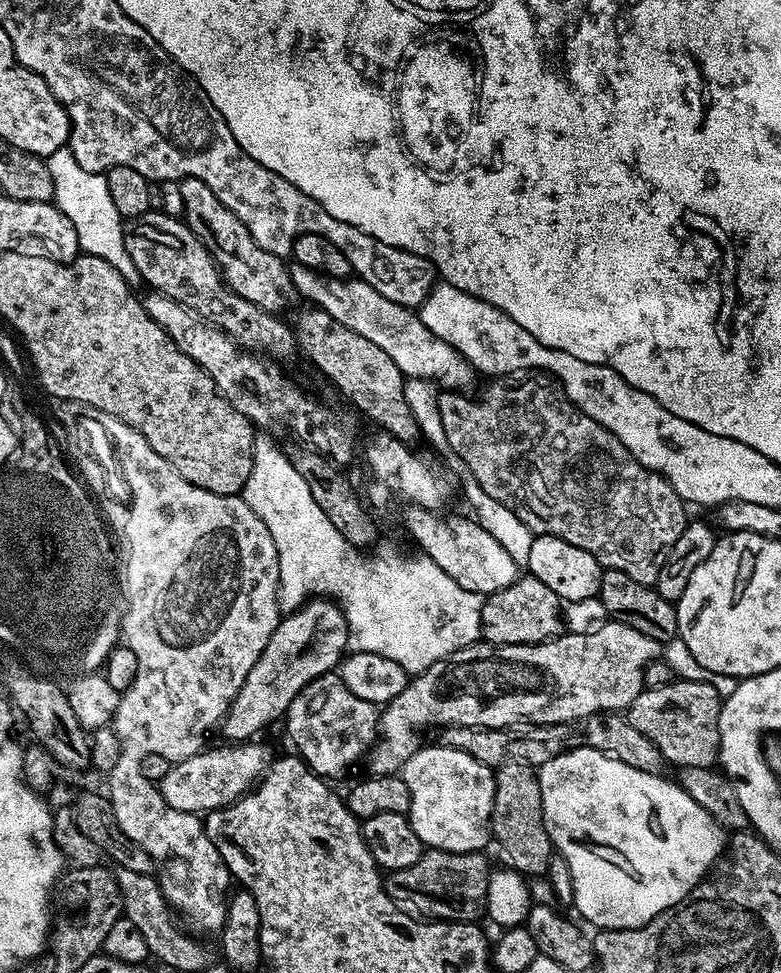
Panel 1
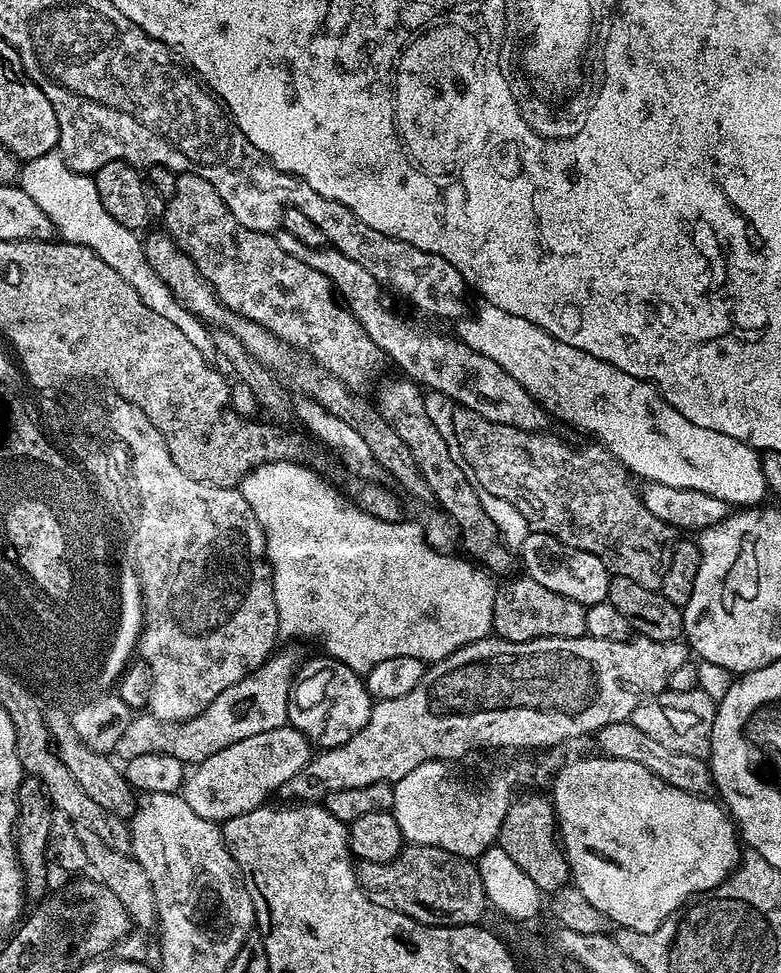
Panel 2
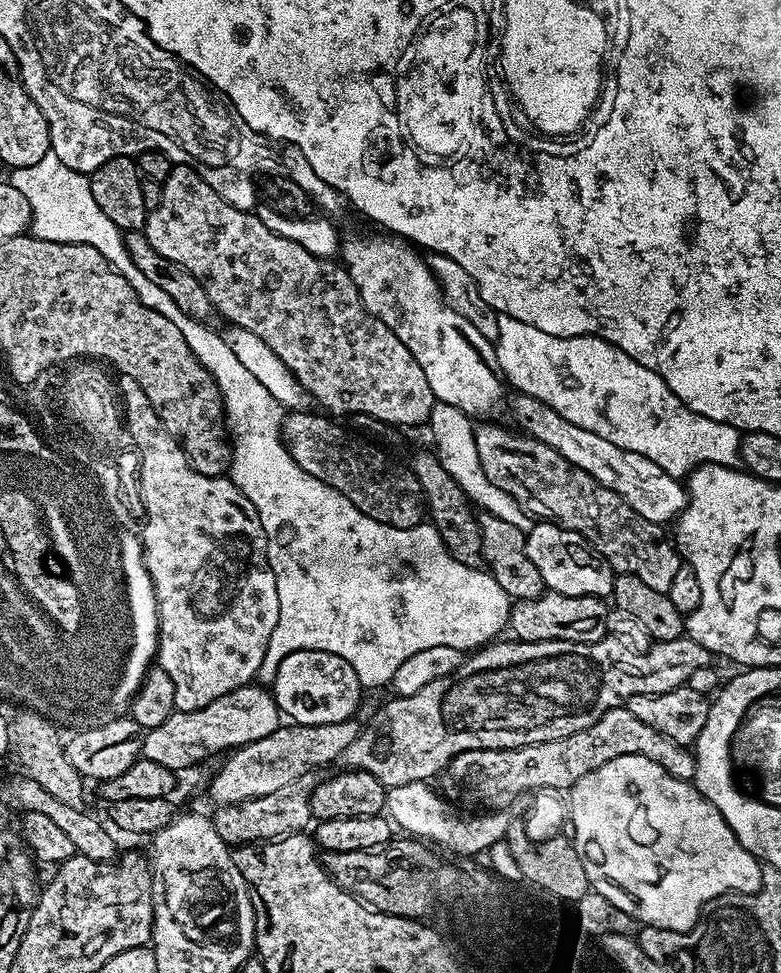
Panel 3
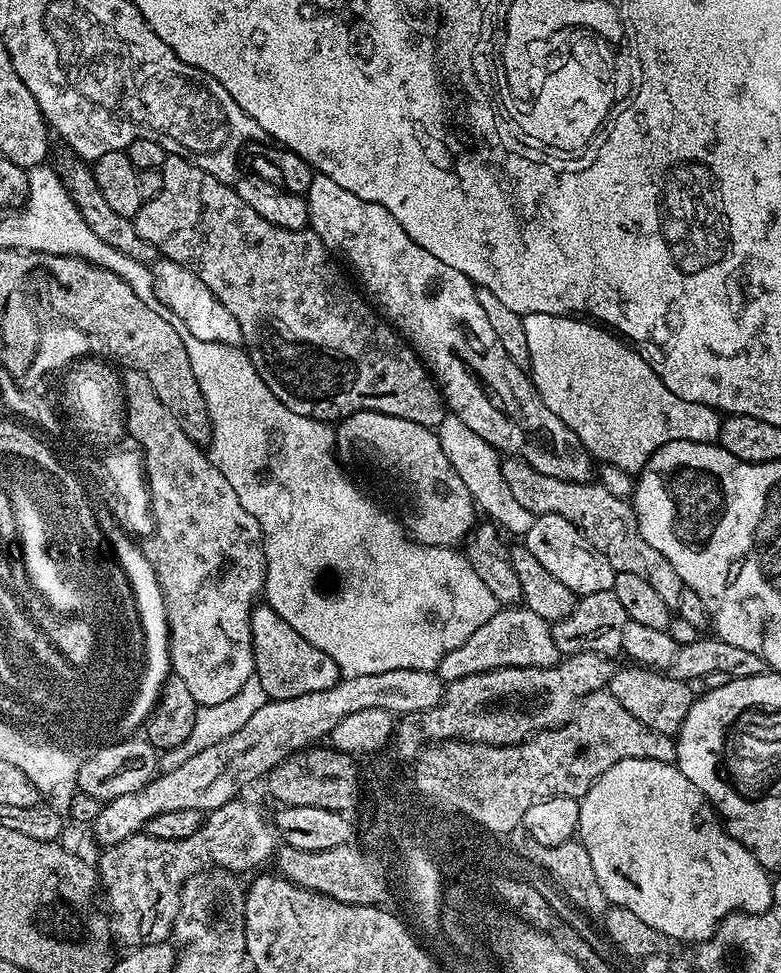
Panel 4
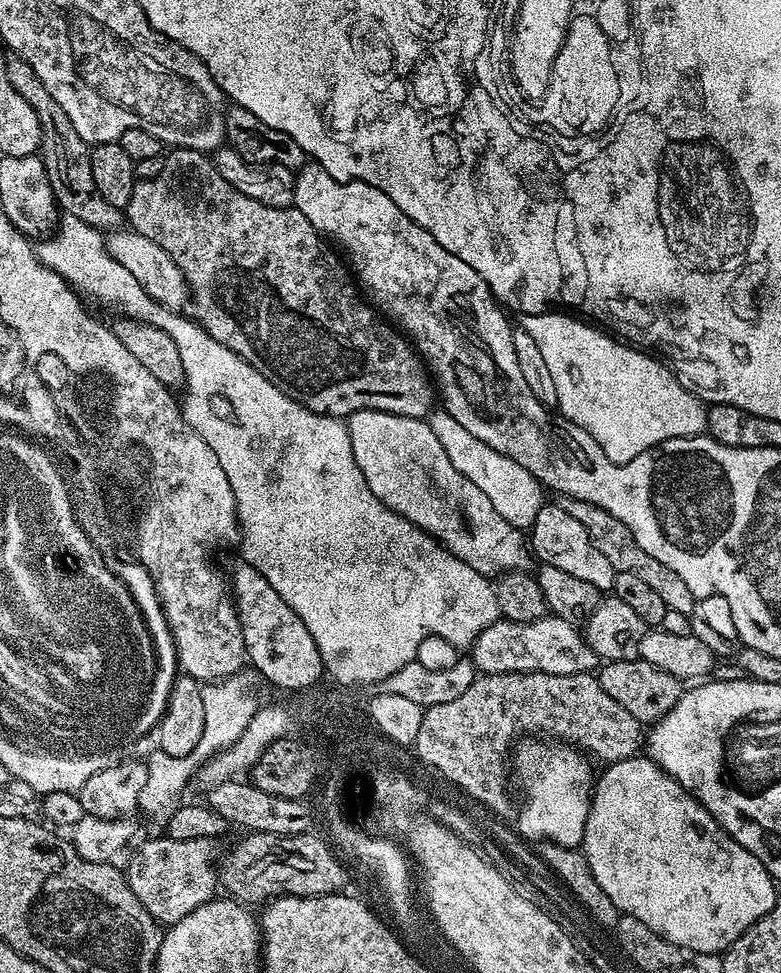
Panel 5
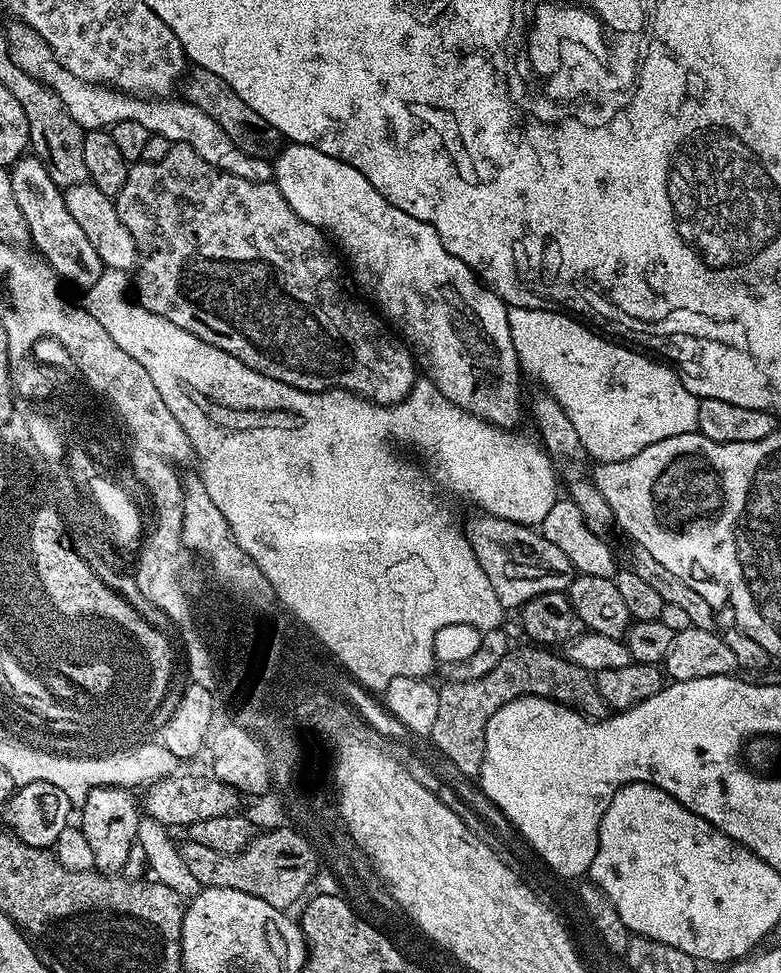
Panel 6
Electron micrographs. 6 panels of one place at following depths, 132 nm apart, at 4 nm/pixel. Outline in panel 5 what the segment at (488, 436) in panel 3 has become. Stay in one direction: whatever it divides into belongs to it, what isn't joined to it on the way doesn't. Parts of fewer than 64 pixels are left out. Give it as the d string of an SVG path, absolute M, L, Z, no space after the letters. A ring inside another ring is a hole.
M560 496L558 503L562 510L566 510L566 514L578 518L578 522L586 526L586 534L590 534L590 542L594 542L594 546L602 550L602 554L610 562L610 566L614 566L617 573L638 574L638 578L646 581L662 597L662 602L666 602L669 613L676 615L677 612L684 618L691 617L697 597L693 596L690 586L686 586L686 582L682 582L682 578L678 578L678 574L670 570L670 566L662 566L662 562L650 558L650 554L646 554L646 550L638 546L634 534L630 534L630 530L622 522L618 522L618 518L614 518L597 504L575 500L572 496Z

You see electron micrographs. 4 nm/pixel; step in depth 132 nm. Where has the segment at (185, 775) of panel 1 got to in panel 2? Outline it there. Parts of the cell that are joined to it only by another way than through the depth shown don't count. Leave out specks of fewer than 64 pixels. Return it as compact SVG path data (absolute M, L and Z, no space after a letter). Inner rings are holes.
M285 726L266 730L266 734L242 738L242 742L234 742L234 746L226 746L226 750L218 750L218 754L210 754L210 758L195 765L187 773L182 795L194 814L223 822L261 807L267 801L264 799L268 792L283 789L284 783L294 778L313 755L313 745L298 729Z

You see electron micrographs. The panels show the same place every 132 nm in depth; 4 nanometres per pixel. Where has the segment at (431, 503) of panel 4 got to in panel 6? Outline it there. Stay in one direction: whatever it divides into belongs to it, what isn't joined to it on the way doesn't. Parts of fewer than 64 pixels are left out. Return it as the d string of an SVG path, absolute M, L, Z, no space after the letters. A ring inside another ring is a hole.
M476 514L468 528L466 524L466 535L478 564L482 566L486 578L490 578L490 586L494 586L494 594L498 594L498 602L506 610L519 609L530 598L538 598L538 594L564 592L578 575L570 558L566 558L554 542L527 524Z

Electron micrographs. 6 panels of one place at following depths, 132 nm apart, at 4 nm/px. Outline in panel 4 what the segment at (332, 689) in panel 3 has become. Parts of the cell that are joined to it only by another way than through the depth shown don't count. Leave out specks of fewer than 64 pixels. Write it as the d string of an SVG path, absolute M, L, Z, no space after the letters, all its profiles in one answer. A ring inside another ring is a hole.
M267 602L257 603L252 610L251 618L252 649L254 650L254 676L260 686L260 691L268 700L285 700L298 698L302 694L318 694L318 690L330 690L342 679L338 666L330 654L318 650L318 646L310 646L294 626L275 612Z

